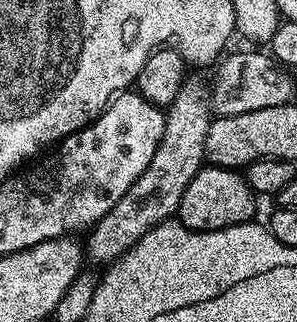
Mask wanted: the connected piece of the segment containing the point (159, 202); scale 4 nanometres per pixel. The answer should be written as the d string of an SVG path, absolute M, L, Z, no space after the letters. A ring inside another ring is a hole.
M187 77L180 93L176 93L176 101L172 101L169 107L165 108L166 125L164 127L164 137L160 137L160 145L156 145L156 153L152 155L152 161L148 163L148 169L136 177L132 189L100 217L100 221L90 228L84 239L84 251L87 256L90 255L101 265L109 265L123 255L128 249L132 249L156 225L173 220L178 214L180 197L184 197L184 189L188 189L188 181L196 177L196 173L202 170L204 160L206 159L206 138L210 132L212 122L211 107L212 91L209 86L206 87L200 80L194 77Z

